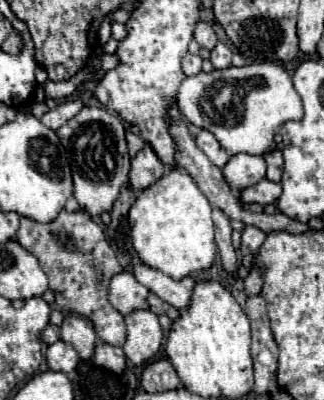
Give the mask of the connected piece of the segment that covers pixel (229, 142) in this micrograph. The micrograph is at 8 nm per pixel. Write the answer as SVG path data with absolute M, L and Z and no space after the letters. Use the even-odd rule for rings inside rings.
M253 61L251 65L245 67L227 67L227 69L215 69L211 73L201 71L199 75L185 77L183 83L177 89L177 107L181 115L195 127L211 131L221 147L229 155L237 153L249 153L249 155L265 155L271 145L275 133L281 129L285 121L297 121L303 115L301 99L297 91L293 89L289 73L282 67L282 63L277 61ZM217 81L229 83L237 81L237 85L243 87L243 109L227 109L227 119L217 117L217 109L211 105L211 111L207 111L201 101L207 95L207 89L213 87Z

